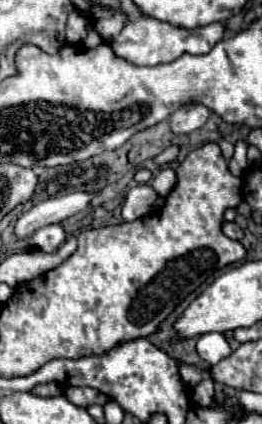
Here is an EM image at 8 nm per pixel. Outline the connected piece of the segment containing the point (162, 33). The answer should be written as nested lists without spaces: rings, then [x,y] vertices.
[[[139,17],[139,19],[127,21],[123,31],[115,35],[115,39],[109,41],[109,47],[115,53],[115,57],[121,57],[131,65],[153,67],[161,63],[171,63],[183,53],[191,53],[191,55],[209,53],[211,47],[223,39],[223,35],[225,35],[225,27],[221,23],[211,23],[197,29],[181,29],[171,23],[161,23],[157,19],[151,19],[151,17]]]

